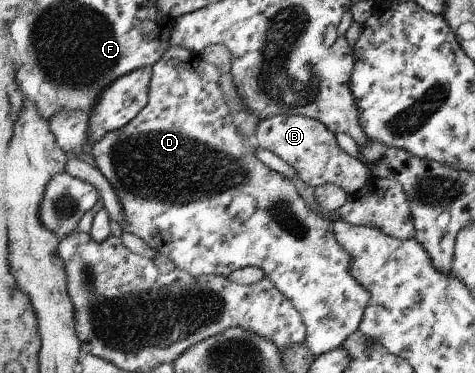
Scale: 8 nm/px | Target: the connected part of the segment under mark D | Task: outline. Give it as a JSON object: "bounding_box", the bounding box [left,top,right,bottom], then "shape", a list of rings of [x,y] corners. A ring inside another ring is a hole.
{"bounding_box":[91,46,371,356],"shape":[[[172,46],[169,52],[154,66],[151,98],[147,108],[125,128],[111,132],[99,144],[91,148],[98,167],[115,187],[123,206],[125,206],[125,220],[117,226],[119,226],[121,233],[133,233],[144,238],[154,249],[165,253],[172,259],[177,268],[186,270],[196,277],[211,276],[211,272],[228,277],[236,270],[247,266],[261,267],[264,276],[267,276],[275,284],[275,288],[279,288],[279,292],[283,292],[283,296],[287,296],[287,300],[291,300],[295,308],[302,314],[307,328],[306,347],[316,356],[323,355],[327,351],[341,346],[353,332],[361,327],[367,304],[370,304],[371,293],[367,288],[363,288],[363,285],[359,284],[359,281],[355,280],[351,274],[351,256],[343,248],[343,245],[339,244],[334,233],[334,224],[317,214],[317,211],[321,211],[318,207],[314,210],[307,206],[307,202],[299,196],[295,184],[290,179],[286,179],[282,174],[267,168],[267,165],[255,156],[255,148],[252,144],[247,144],[249,138],[243,138],[243,132],[235,124],[231,106],[229,106],[225,92],[221,88],[221,76],[223,76],[221,70],[215,64],[205,60],[202,52],[193,52],[193,50],[187,50],[183,46]],[[239,198],[243,198],[243,222],[239,218],[231,216],[231,212],[229,212],[229,206],[233,202],[237,202]]]}

